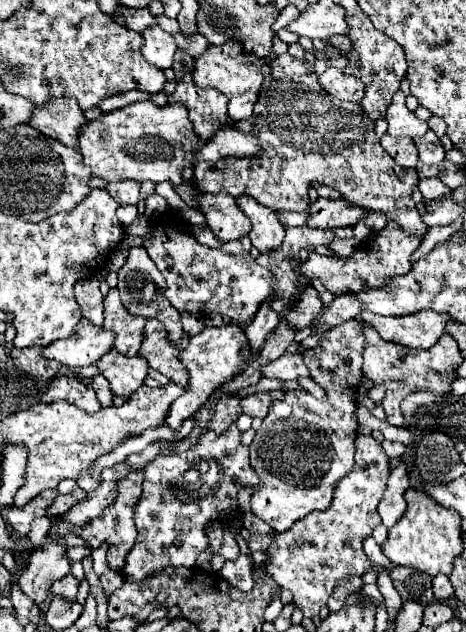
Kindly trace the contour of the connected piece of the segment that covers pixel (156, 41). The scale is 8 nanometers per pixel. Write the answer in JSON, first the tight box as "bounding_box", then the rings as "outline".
{"bounding_box":[142,26,176,70],"outline":[[[150,26],[142,32],[144,38],[144,46],[142,46],[142,56],[158,66],[160,70],[170,68],[172,66],[172,58],[176,52],[176,42],[174,36],[170,36],[168,32],[164,32],[160,26]]]}

